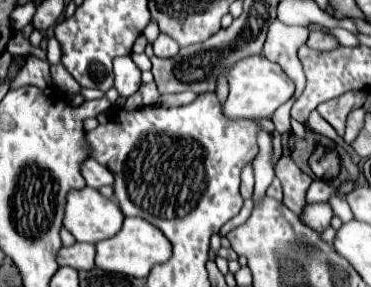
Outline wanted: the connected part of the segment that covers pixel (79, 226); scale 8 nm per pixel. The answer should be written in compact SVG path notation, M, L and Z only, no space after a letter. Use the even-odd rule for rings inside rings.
M93 188L73 190L65 204L63 226L75 236L77 242L99 242L115 236L121 230L123 214L115 200L103 198Z

